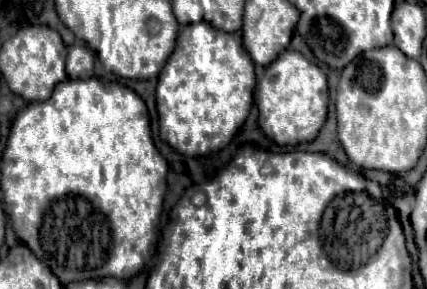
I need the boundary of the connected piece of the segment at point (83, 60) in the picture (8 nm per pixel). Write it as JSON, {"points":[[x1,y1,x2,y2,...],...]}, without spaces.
{"points":[[71,46,65,62,65,72,69,78,91,78,93,76,93,60,95,54,87,46]]}

